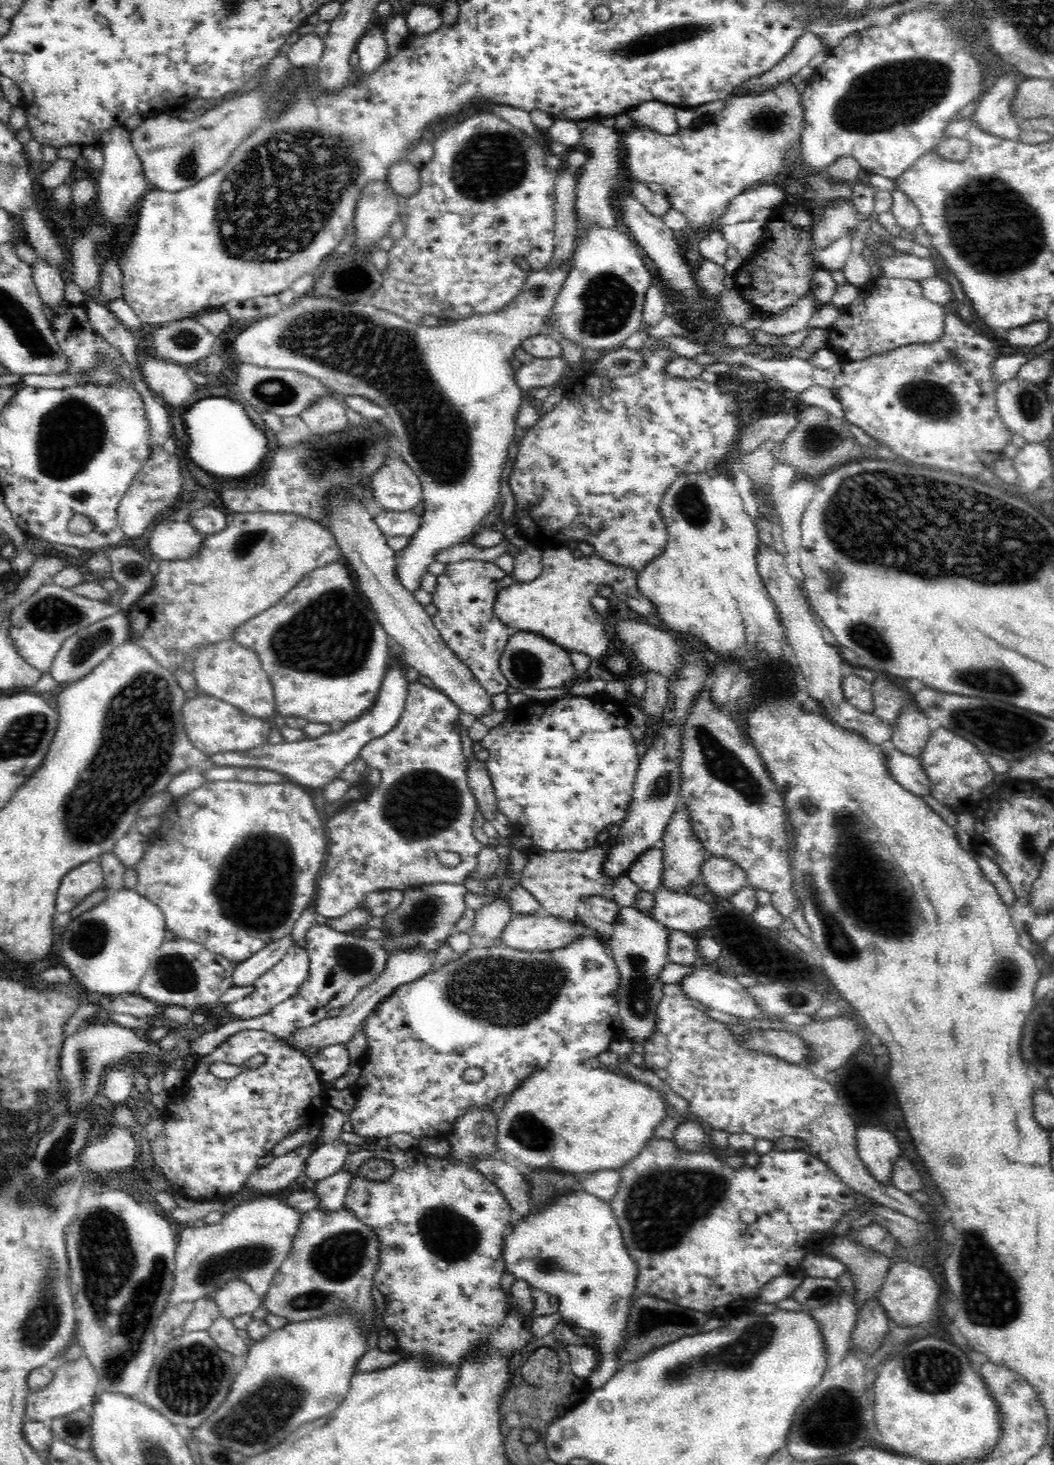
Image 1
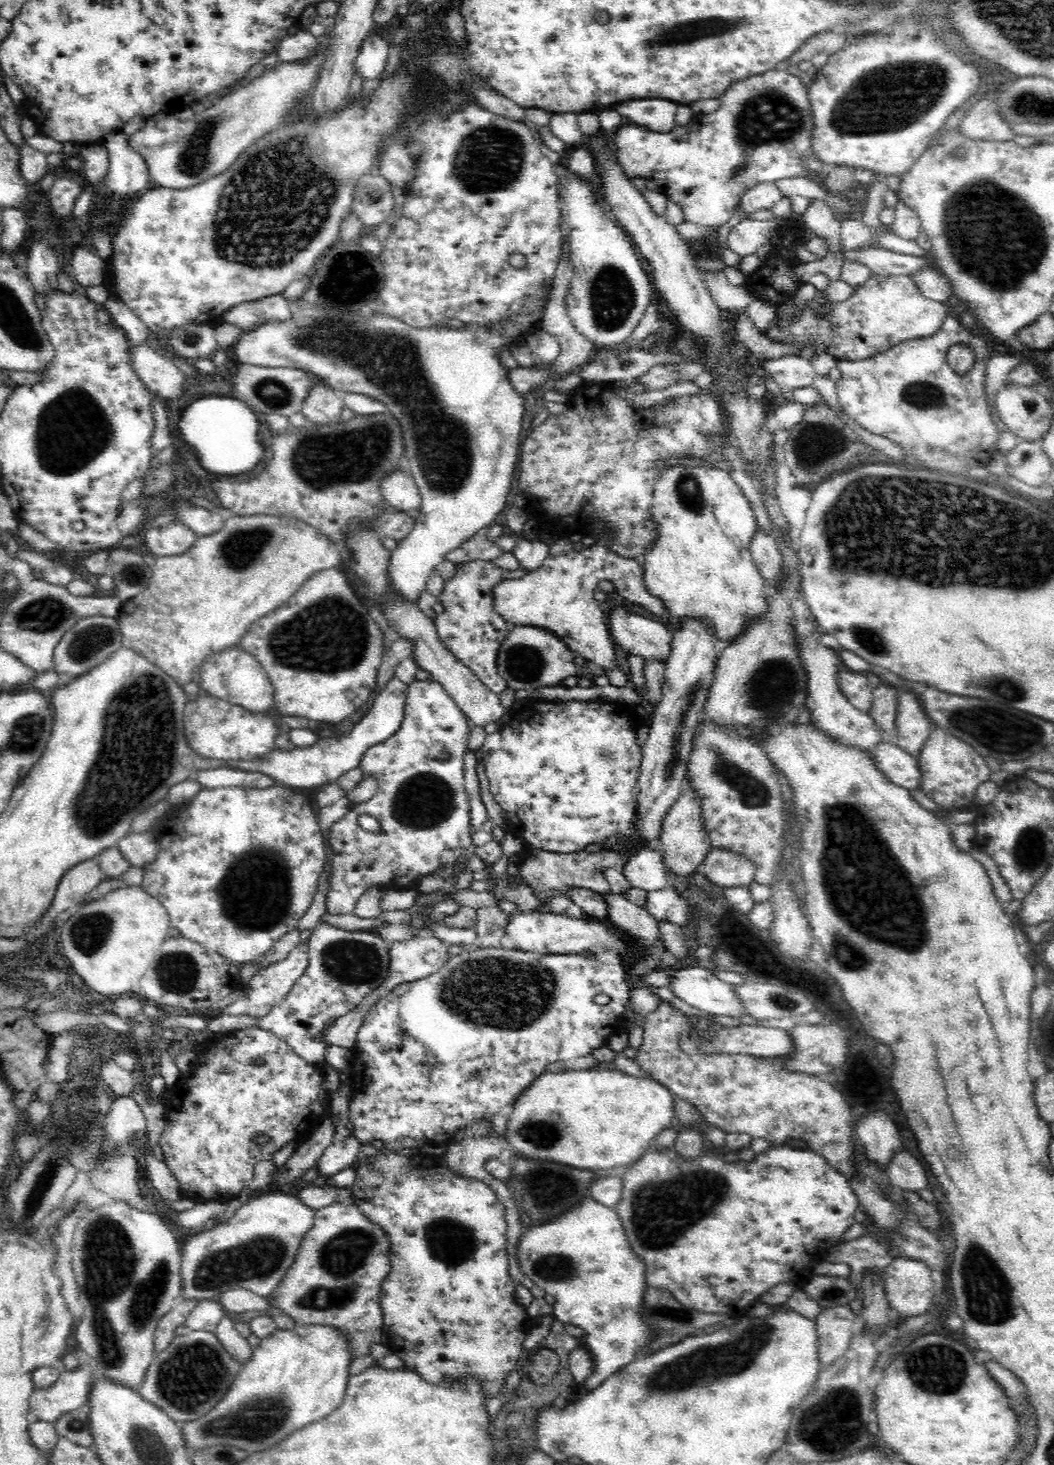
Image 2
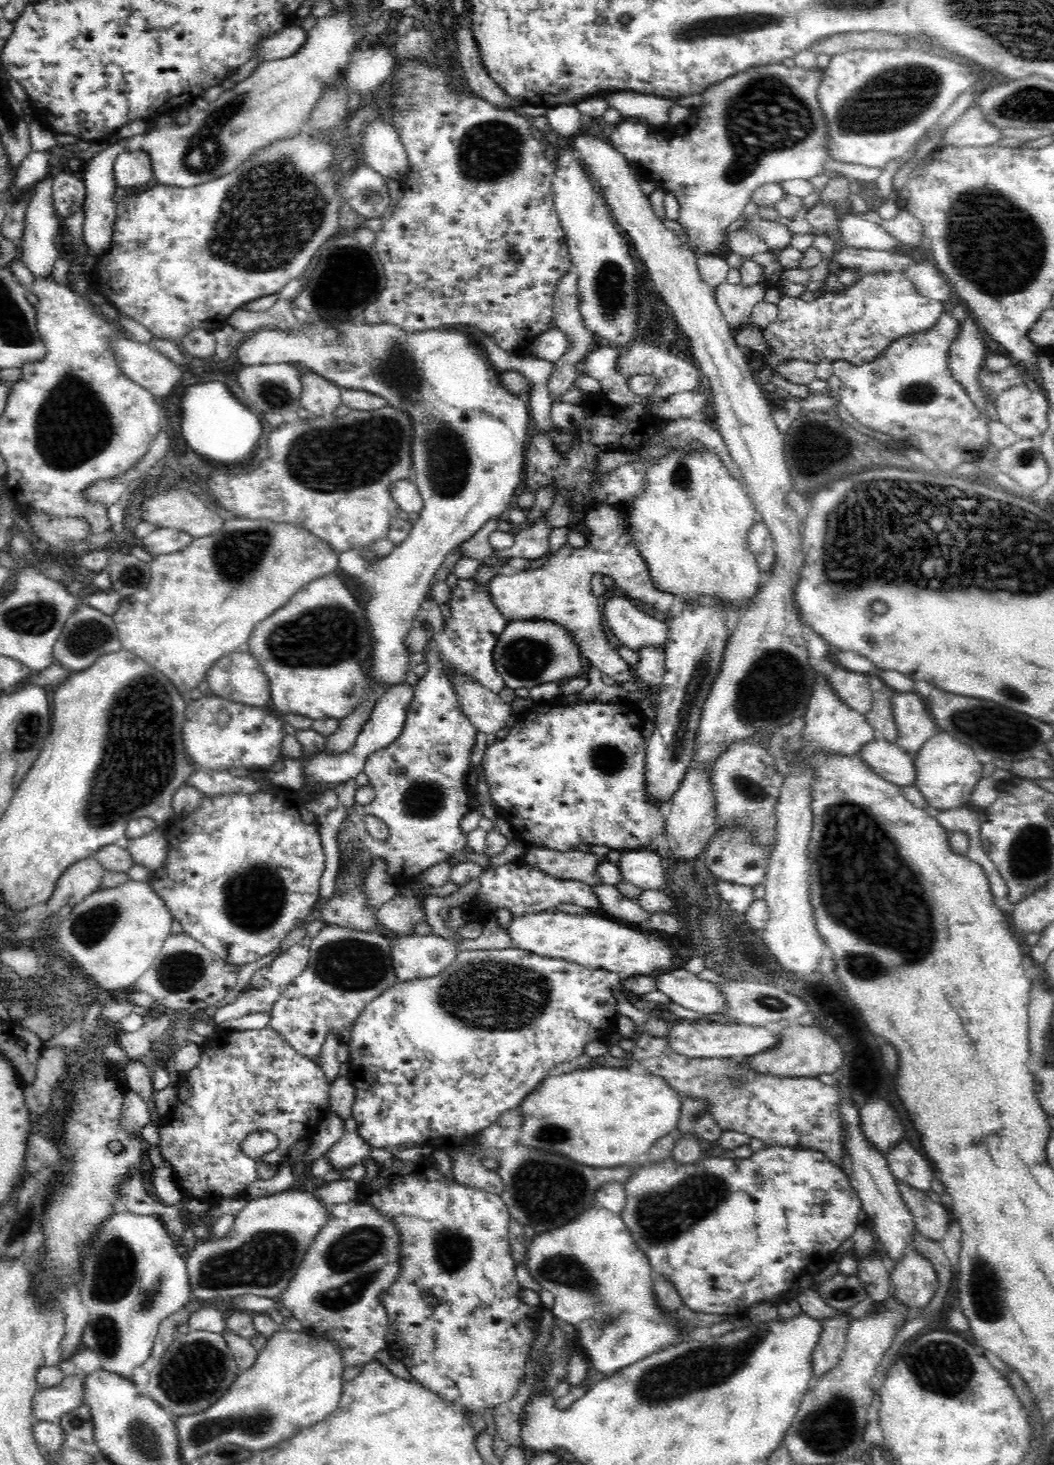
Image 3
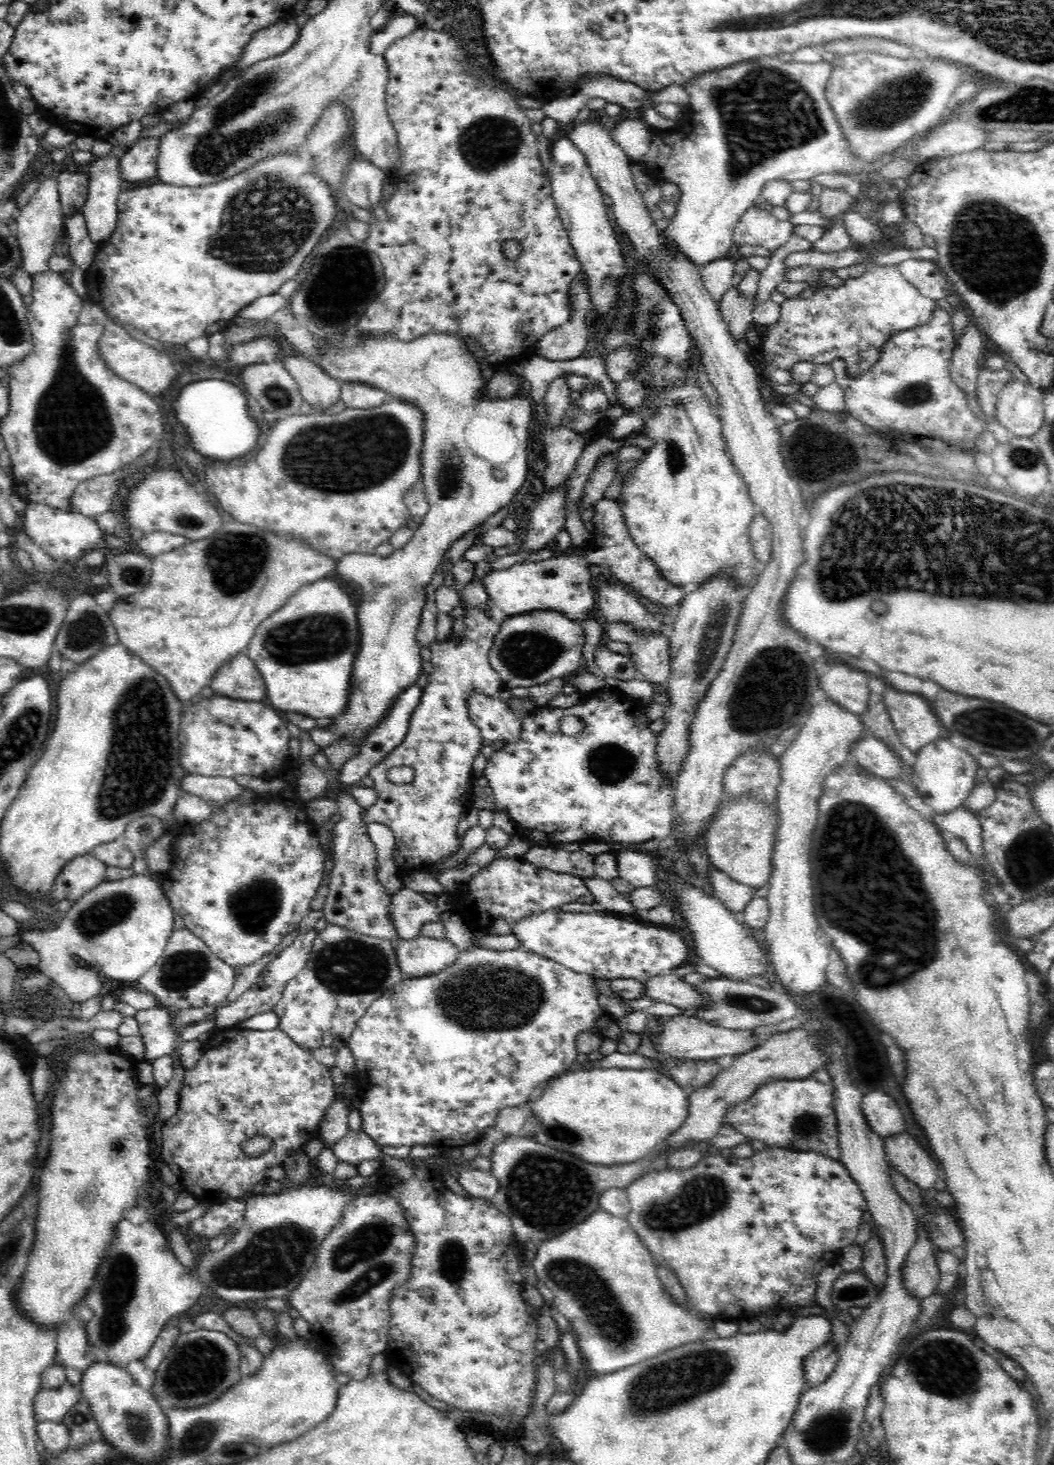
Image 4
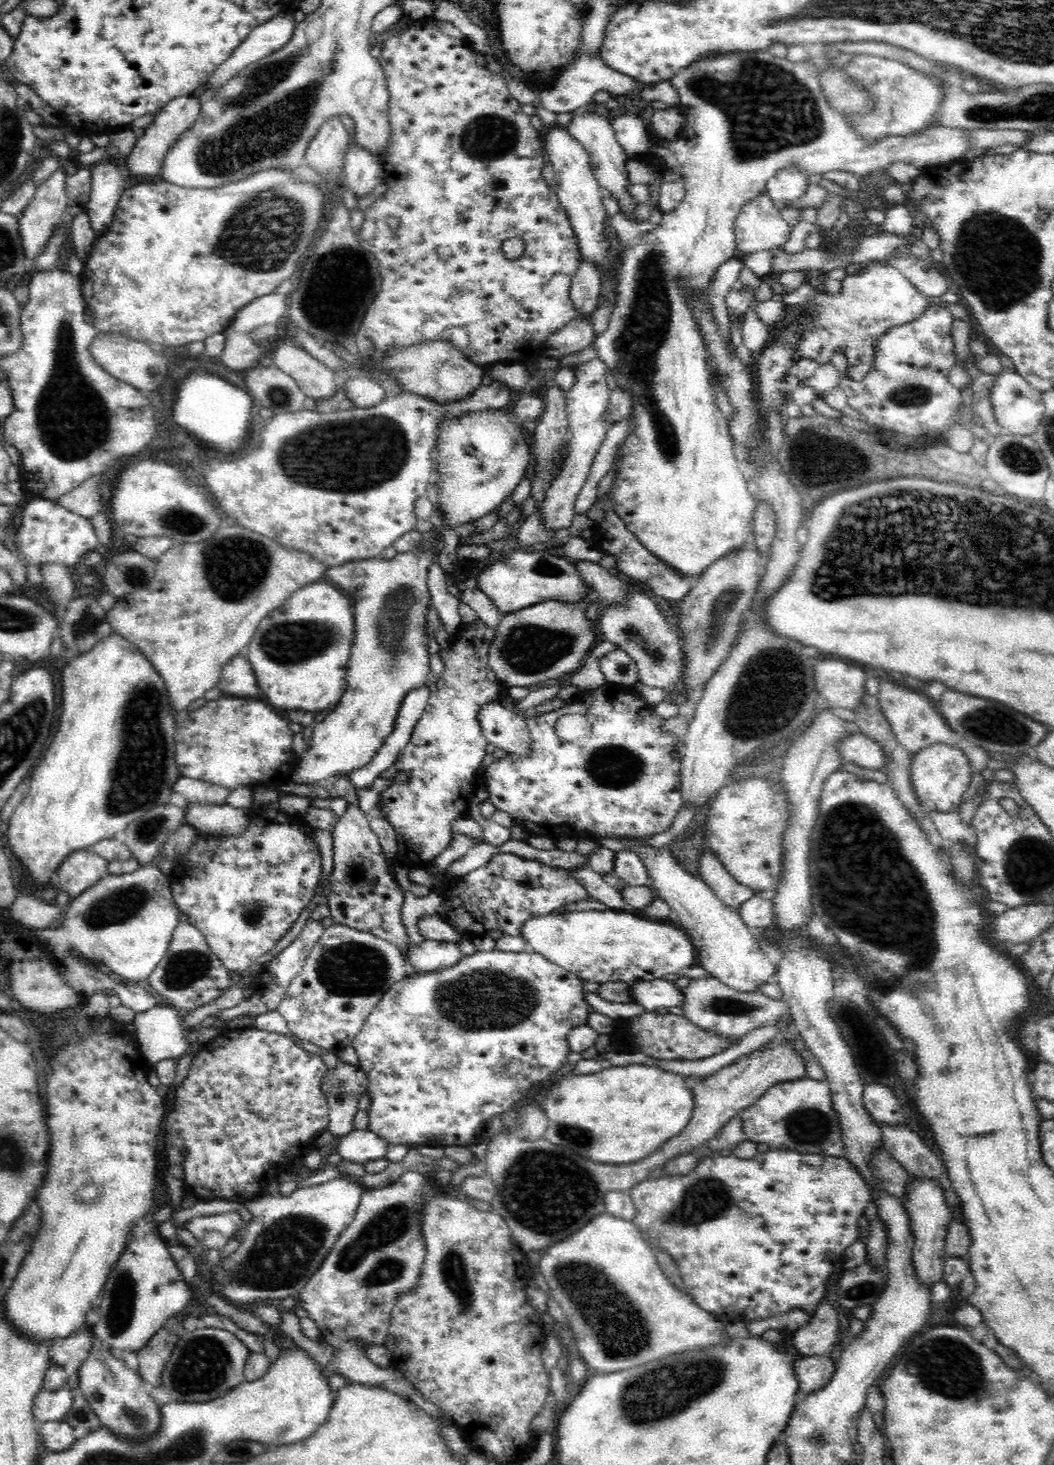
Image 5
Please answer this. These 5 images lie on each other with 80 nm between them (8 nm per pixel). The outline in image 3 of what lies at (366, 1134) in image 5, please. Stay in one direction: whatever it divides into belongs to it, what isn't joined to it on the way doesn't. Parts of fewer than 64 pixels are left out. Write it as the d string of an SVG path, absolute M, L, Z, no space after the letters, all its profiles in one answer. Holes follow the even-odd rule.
M345 1131L342 1138L330 1147L326 1157L330 1160L332 1170L346 1170L371 1157L372 1147L358 1131Z

